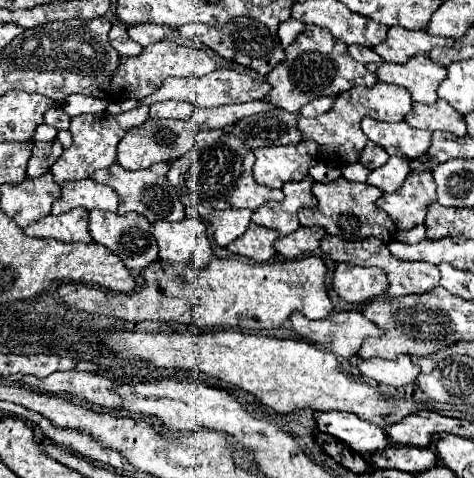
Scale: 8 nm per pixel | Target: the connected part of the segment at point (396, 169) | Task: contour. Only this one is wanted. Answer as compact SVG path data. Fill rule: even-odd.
M390 158L380 168L370 170L366 182L372 186L378 186L384 192L396 192L404 184L404 178L408 176L408 172L410 170L406 170L406 160Z

